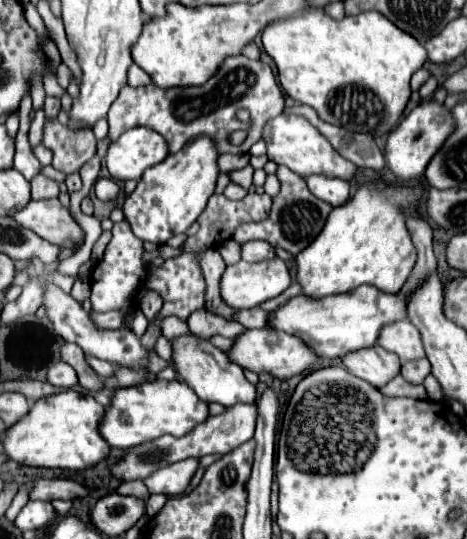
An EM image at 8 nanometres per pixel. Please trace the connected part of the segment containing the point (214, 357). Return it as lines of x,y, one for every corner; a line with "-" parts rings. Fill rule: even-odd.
183,334
171,340
171,360
175,366
177,376
187,382
187,386
191,386
191,390
205,402
219,402
223,406
233,406
239,402
255,402
257,398
257,390
253,384
249,384
243,376
243,370
237,364
231,364
227,360
227,356
215,348
213,344
209,344
209,340
199,338
195,334

